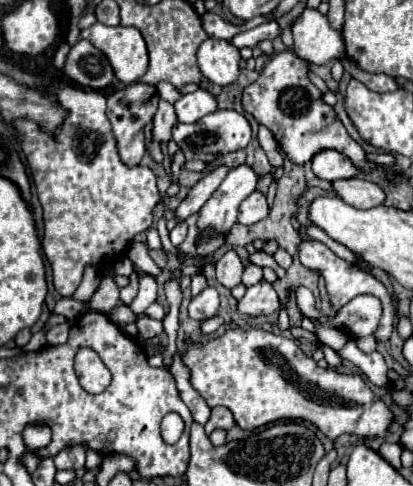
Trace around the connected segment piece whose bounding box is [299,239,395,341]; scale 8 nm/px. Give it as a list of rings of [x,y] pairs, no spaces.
[[[303,241],[299,243],[299,261],[303,267],[307,267],[309,271],[315,271],[319,273],[323,279],[325,279],[325,289],[327,289],[327,295],[329,295],[329,301],[331,301],[331,307],[333,309],[341,309],[343,305],[347,305],[353,297],[361,295],[361,293],[369,293],[369,295],[375,295],[377,299],[381,299],[381,305],[383,305],[383,315],[381,315],[381,323],[375,331],[375,339],[377,341],[389,341],[389,335],[393,331],[393,321],[395,321],[395,309],[393,309],[393,303],[391,303],[391,297],[385,289],[383,283],[379,283],[373,275],[361,271],[359,267],[353,267],[349,265],[347,261],[339,259],[327,245],[319,243],[319,241]]]

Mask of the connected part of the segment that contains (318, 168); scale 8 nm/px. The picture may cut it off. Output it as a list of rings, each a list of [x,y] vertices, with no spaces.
[[[327,149],[313,157],[313,173],[325,181],[339,181],[357,177],[361,169],[357,169],[357,165],[353,165],[353,161],[343,153]]]

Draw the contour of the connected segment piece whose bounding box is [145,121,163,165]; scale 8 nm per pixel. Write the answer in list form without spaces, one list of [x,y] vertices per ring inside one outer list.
[[[149,121],[147,127],[145,127],[145,149],[149,153],[149,157],[155,161],[155,163],[163,163],[163,151],[159,147],[159,143],[153,139],[153,123]]]

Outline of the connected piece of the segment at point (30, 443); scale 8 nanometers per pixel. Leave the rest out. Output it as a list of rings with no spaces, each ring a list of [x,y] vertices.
[[[27,425],[23,429],[23,441],[31,453],[37,453],[39,449],[49,445],[51,429],[47,425]]]

